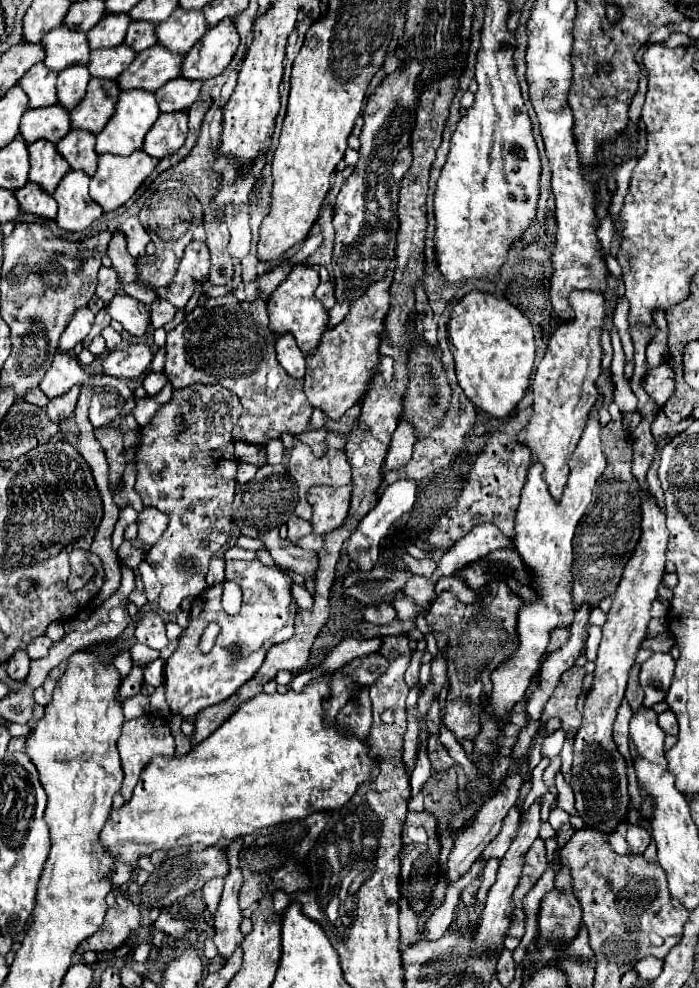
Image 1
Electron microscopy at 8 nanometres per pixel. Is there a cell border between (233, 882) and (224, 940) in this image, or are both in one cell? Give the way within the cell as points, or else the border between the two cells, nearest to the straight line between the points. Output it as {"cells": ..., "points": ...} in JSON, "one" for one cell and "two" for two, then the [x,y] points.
{"cells":"one","points":[[228,891],[228,936]]}

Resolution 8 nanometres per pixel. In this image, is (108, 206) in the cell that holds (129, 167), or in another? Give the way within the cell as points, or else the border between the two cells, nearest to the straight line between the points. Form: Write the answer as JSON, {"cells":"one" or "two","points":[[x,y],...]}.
{"cells":"one","points":[[118,187]]}

